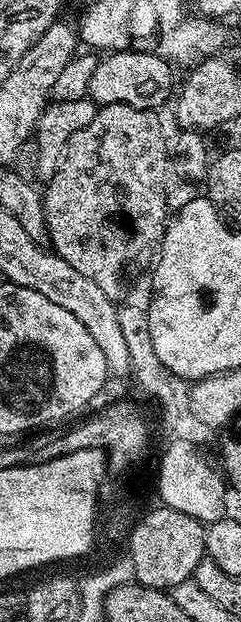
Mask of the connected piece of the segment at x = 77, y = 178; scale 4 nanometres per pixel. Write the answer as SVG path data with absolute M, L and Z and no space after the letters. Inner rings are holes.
M105 105L96 108L93 115L93 123L81 131L77 131L67 140L67 149L63 152L63 162L57 167L57 171L51 176L50 181L46 182L43 194L43 210L45 211L45 223L47 224L46 240L53 248L53 252L69 267L81 271L85 279L93 279L101 291L111 298L118 298L118 293L122 291L123 272L127 265L131 265L146 249L154 250L159 242L163 240L163 231L167 228L169 220L169 209L167 213L167 175L169 177L169 141L163 138L163 125L159 122L160 114L153 109L138 109L128 105Z

